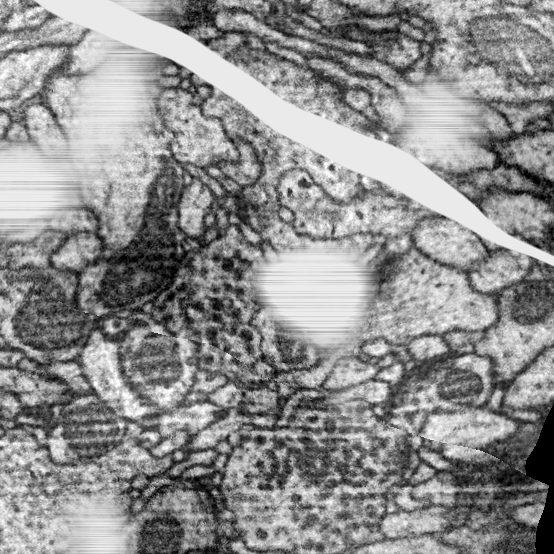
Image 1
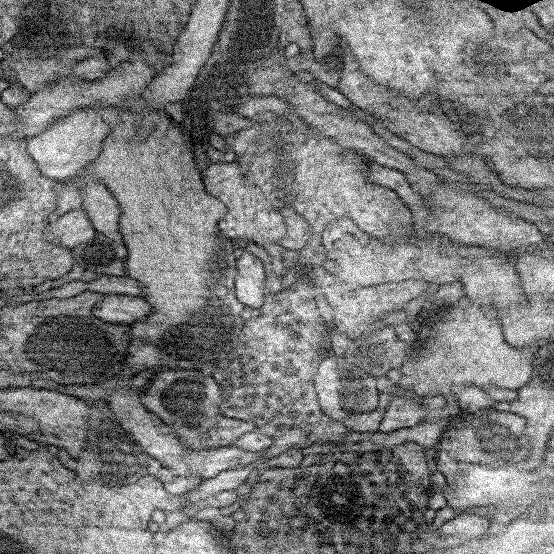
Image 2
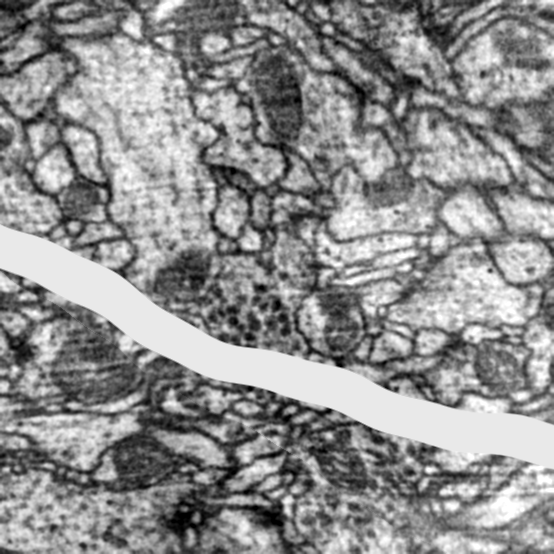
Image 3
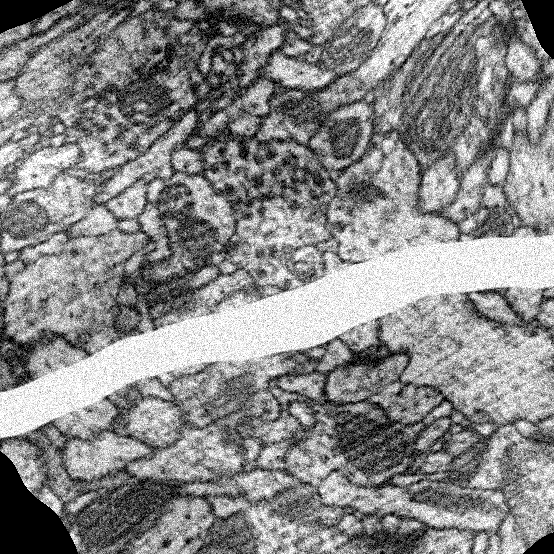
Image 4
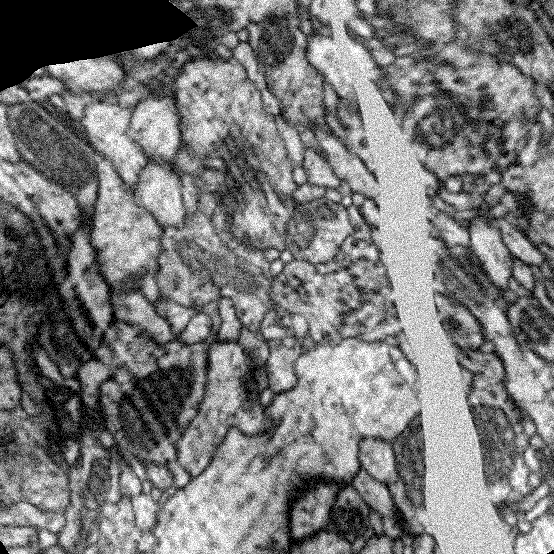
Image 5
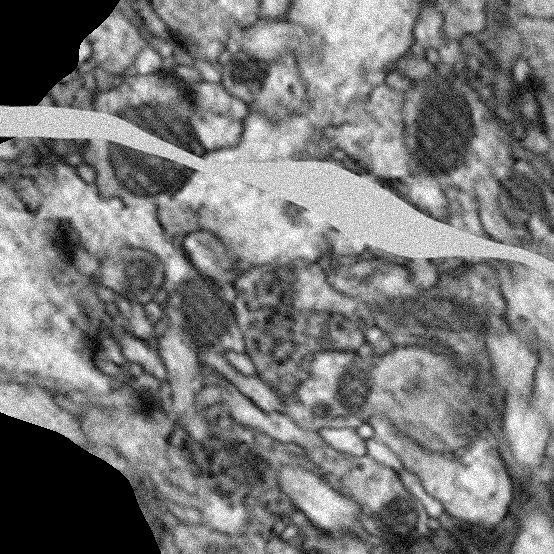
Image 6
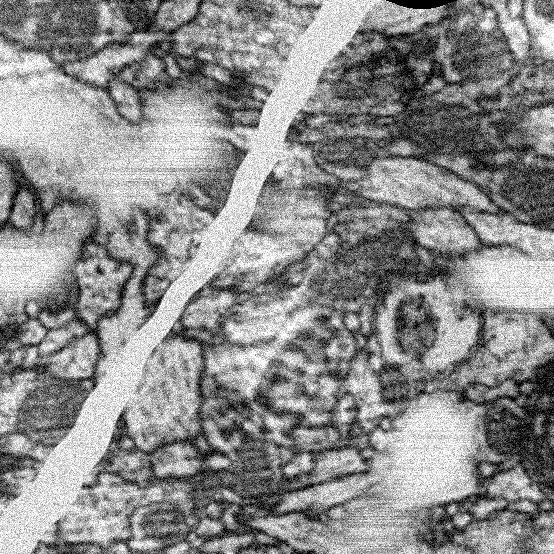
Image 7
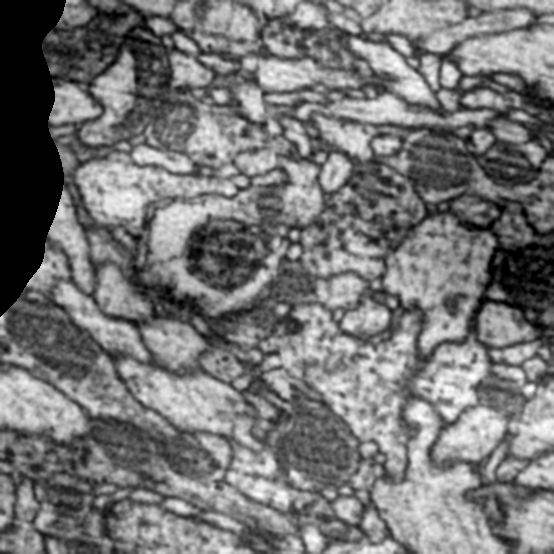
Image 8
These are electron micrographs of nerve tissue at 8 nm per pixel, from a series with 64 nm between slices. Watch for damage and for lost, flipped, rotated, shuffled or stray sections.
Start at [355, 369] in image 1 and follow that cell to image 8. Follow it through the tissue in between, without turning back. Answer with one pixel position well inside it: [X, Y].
[258, 161]

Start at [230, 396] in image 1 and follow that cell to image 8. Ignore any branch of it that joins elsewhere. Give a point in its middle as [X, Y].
[382, 144]

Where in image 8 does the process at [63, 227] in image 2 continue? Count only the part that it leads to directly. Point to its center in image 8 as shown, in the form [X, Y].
[479, 429]

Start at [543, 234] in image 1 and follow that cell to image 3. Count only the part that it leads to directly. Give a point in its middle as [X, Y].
[522, 215]

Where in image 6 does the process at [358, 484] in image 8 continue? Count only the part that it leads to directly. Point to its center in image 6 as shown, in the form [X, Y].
[410, 68]

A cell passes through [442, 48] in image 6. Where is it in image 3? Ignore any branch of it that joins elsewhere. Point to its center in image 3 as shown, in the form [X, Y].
[241, 37]

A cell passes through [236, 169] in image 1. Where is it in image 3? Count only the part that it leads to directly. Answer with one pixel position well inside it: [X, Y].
[299, 179]

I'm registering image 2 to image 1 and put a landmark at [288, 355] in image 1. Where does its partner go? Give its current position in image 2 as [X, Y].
[346, 401]

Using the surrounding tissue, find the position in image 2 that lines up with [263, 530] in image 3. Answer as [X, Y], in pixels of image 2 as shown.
[216, 546]

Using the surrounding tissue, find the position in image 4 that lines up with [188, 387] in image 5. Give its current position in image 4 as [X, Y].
[359, 417]

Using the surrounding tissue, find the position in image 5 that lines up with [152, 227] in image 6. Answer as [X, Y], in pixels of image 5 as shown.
[513, 364]

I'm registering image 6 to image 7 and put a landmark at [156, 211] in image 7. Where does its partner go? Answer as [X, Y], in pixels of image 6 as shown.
[369, 90]

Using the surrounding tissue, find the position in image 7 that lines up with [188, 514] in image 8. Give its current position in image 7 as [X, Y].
[336, 112]

